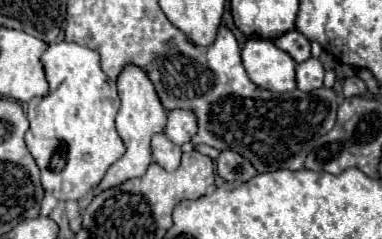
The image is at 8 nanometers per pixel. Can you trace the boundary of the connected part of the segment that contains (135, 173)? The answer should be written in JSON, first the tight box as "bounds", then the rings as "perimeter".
{"bounds":[95,66,167,194],"perimeter":[[[127,66],[121,72],[121,76],[117,78],[117,88],[119,88],[119,98],[121,98],[121,108],[117,112],[115,126],[117,126],[117,132],[119,132],[119,136],[121,136],[127,152],[123,154],[121,160],[117,160],[107,170],[107,174],[103,176],[103,180],[95,188],[97,194],[103,192],[103,190],[107,190],[107,188],[115,188],[115,186],[123,184],[125,180],[143,176],[147,172],[147,166],[153,162],[153,158],[151,158],[151,146],[149,146],[151,136],[161,134],[165,130],[165,124],[167,124],[167,112],[159,104],[159,98],[155,96],[155,88],[153,88],[151,80],[147,80],[147,74],[141,68]]]}

